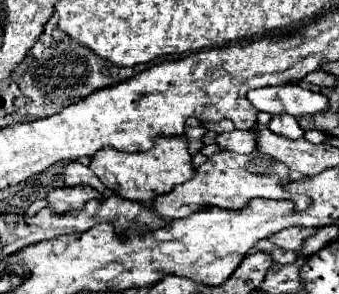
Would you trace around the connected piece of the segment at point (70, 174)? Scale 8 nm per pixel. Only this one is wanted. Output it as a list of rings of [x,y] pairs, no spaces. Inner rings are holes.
[[[72,162],[64,168],[64,182],[66,186],[80,186],[80,184],[86,184],[94,190],[98,190],[100,194],[106,192],[106,186],[102,186],[102,182],[98,180],[98,176],[84,164],[80,162]]]

